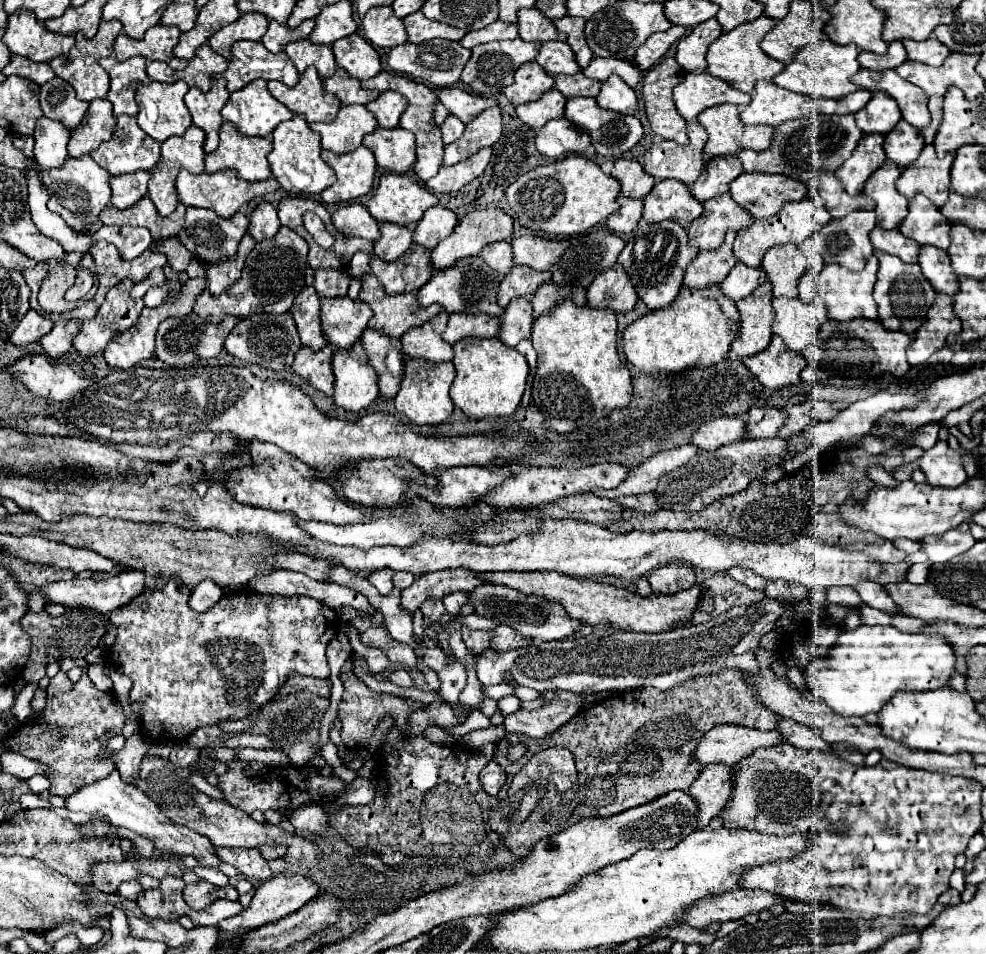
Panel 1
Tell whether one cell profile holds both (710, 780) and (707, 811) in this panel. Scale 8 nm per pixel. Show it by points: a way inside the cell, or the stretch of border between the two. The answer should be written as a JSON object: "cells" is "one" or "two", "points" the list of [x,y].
{"cells":"one","points":[[710,796]]}

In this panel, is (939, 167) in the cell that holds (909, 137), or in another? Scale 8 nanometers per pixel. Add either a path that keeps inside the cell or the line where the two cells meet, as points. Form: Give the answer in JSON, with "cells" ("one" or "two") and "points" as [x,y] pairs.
{"cells":"two","points":[[902,169],[905,168],[905,166],[911,165],[911,162],[914,162],[921,155],[921,152],[923,151],[923,148],[926,145]]}

